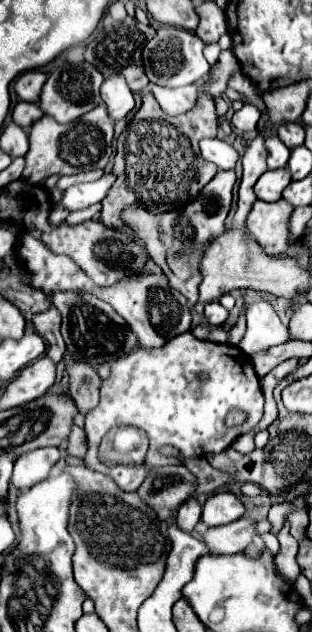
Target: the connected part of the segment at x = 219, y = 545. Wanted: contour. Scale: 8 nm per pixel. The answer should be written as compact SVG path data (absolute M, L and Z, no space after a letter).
M243 515L241 519L221 525L221 527L211 527L205 535L203 541L209 547L209 553L221 553L221 555L233 555L241 553L251 545L253 537L257 535L255 529L257 521L253 517Z

